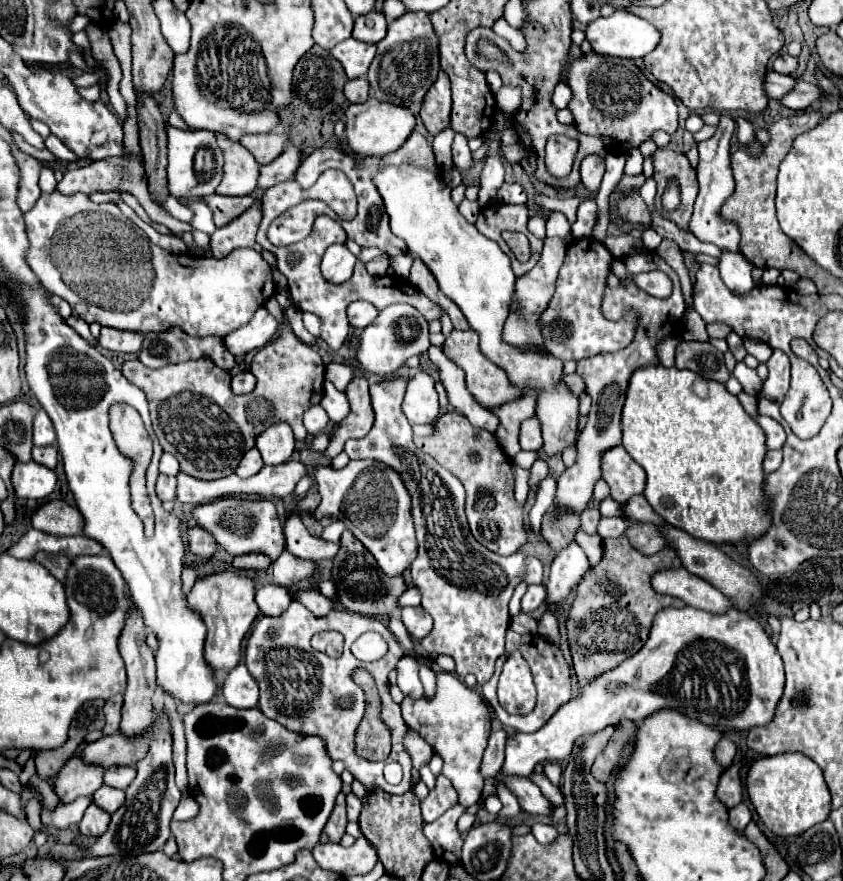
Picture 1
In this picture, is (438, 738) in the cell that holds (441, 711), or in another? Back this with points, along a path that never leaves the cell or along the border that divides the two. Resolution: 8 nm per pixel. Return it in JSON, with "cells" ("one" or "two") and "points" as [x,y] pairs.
{"cells":"one","points":[[445,725]]}

